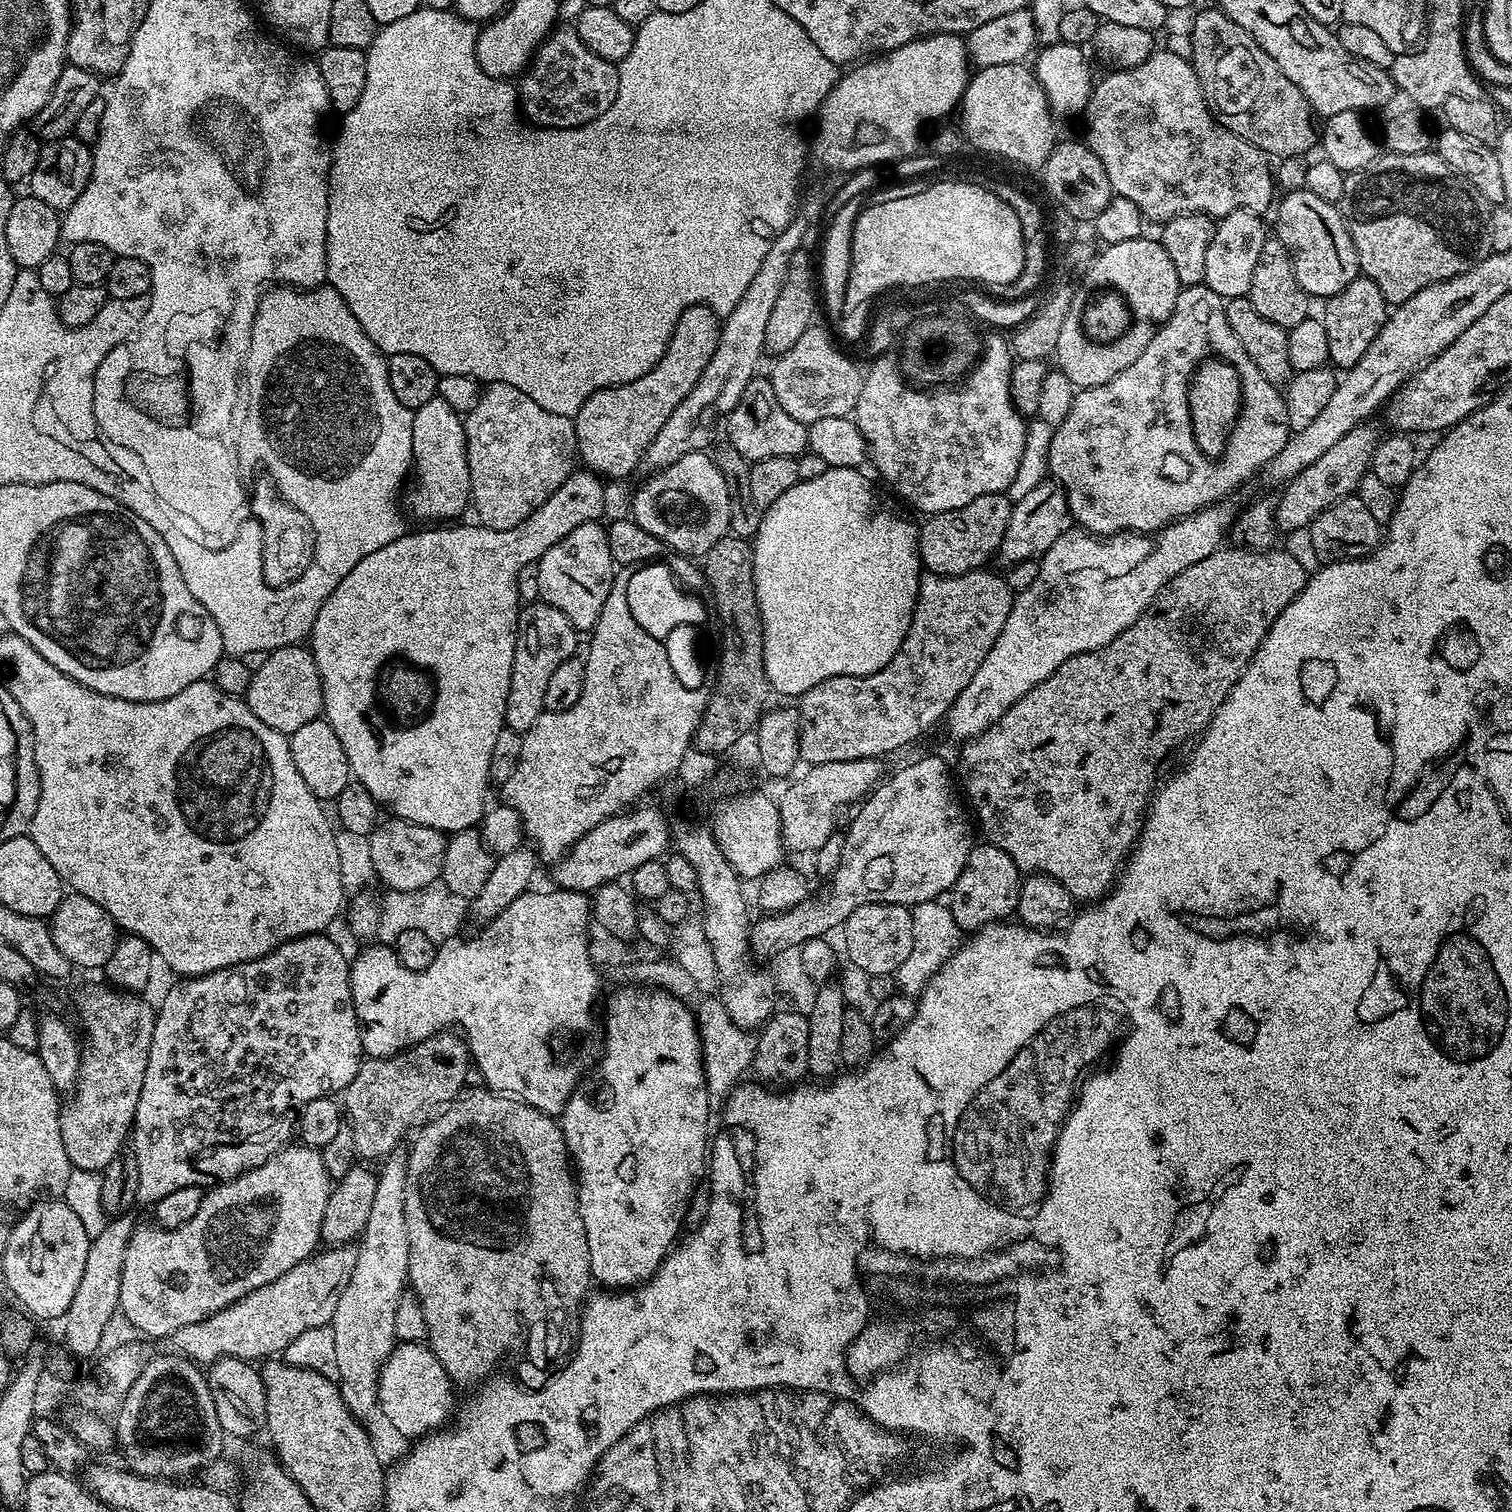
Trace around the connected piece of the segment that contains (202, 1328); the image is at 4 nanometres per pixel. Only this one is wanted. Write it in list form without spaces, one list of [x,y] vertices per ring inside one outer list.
[[[332,1246],[324,1251],[328,1252],[320,1250],[306,1257],[302,1262],[298,1262],[298,1266],[286,1270],[282,1278],[274,1278],[274,1282],[246,1294],[238,1302],[210,1314],[202,1322],[182,1326],[170,1337],[170,1343],[176,1347],[173,1349],[197,1366],[207,1366],[222,1356],[260,1362],[265,1358],[279,1357],[284,1348],[290,1346],[290,1342],[294,1342],[294,1338],[298,1338],[298,1334],[302,1334],[305,1330],[329,1327],[338,1300],[354,1271],[357,1249],[352,1246]]]

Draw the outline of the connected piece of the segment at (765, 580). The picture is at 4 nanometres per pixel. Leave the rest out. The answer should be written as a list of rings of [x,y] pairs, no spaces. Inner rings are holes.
[[[829,468],[818,478],[801,480],[790,486],[778,502],[763,509],[760,525],[756,531],[752,546],[752,569],[754,570],[754,590],[758,598],[758,610],[762,618],[764,631],[764,669],[769,689],[780,696],[803,698],[818,682],[829,680],[831,676],[865,676],[874,674],[898,654],[898,646],[910,630],[914,606],[920,589],[922,565],[920,563],[920,537],[917,525],[903,520],[892,508],[884,505],[884,500],[872,489],[872,484],[863,476],[863,471],[854,468]]]

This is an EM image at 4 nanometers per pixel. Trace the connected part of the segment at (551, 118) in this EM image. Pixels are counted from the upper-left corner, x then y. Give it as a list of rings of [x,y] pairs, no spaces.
[[[553,27],[532,53],[532,59],[518,80],[518,103],[523,115],[538,128],[577,128],[596,120],[618,98],[619,67],[594,54],[578,38],[575,27]]]

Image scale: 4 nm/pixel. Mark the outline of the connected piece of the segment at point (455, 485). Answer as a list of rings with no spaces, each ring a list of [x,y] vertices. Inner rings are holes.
[[[439,398],[426,402],[426,406],[418,406],[412,414],[412,463],[414,465],[414,480],[416,476],[416,488],[409,487],[408,492],[408,508],[406,504],[406,512],[409,517],[413,516],[416,520],[428,520],[424,522],[452,522],[460,516],[464,511],[469,511],[470,501],[472,498],[472,487],[470,486],[470,466],[468,465],[468,455],[466,454],[466,446],[468,439],[464,433],[464,421],[461,413],[455,412],[450,406],[446,406],[446,402]]]

